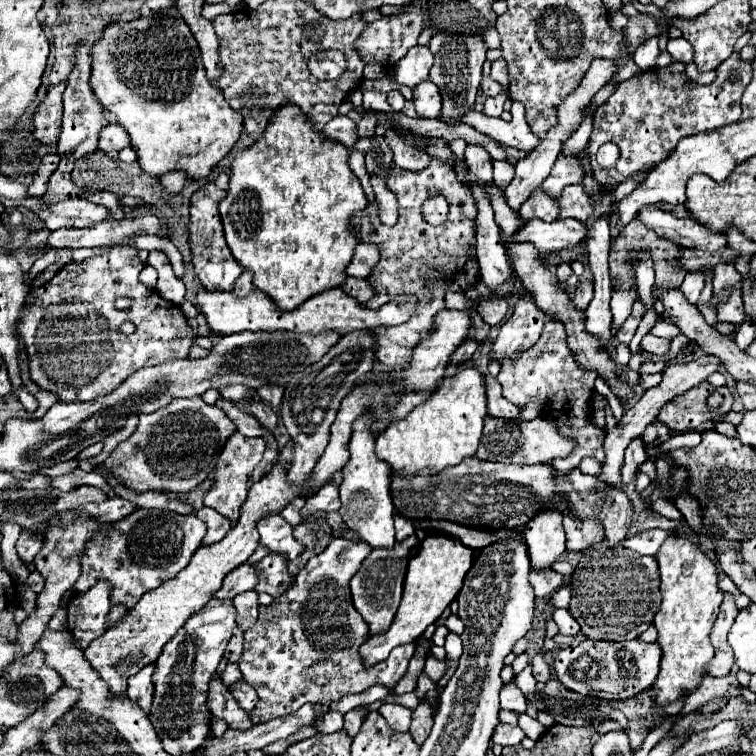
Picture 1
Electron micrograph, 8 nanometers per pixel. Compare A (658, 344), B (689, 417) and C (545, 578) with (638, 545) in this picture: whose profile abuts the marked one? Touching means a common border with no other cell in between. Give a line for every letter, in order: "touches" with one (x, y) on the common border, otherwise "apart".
A: apart
B: apart
C: apart

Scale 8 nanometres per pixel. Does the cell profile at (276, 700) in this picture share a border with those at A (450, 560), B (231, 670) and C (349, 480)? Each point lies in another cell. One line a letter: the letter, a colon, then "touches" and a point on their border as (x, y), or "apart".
A: touches (381, 660)
B: touches (240, 670)
C: touches (367, 543)

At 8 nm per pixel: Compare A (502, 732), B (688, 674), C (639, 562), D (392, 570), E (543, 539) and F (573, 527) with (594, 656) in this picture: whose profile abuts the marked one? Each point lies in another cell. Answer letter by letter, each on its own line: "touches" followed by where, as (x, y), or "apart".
A: apart
B: touches (658, 665)
C: touches (611, 640)
D: apart
E: apart
F: apart

